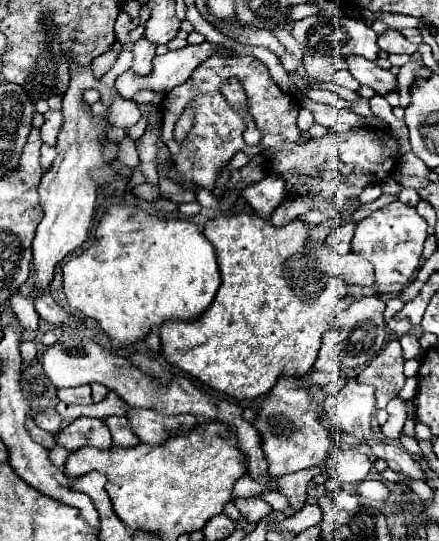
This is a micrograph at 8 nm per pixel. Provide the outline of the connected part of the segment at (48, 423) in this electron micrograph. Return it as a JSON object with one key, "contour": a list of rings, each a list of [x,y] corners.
{"contour":[[[46,408],[46,410],[38,412],[38,414],[34,416],[34,420],[36,420],[36,426],[40,426],[42,430],[46,430],[46,432],[50,432],[50,434],[58,432],[60,422],[62,422],[60,414],[58,414],[54,408]]]}

